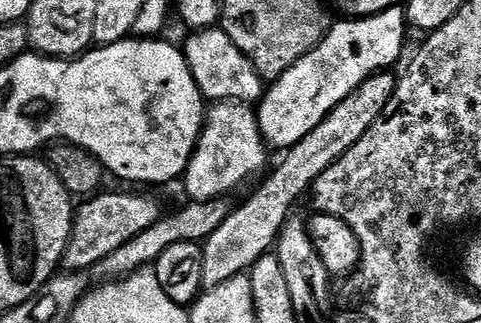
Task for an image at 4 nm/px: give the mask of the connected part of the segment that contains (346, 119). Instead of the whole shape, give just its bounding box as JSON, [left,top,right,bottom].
[202,72,397,290]

